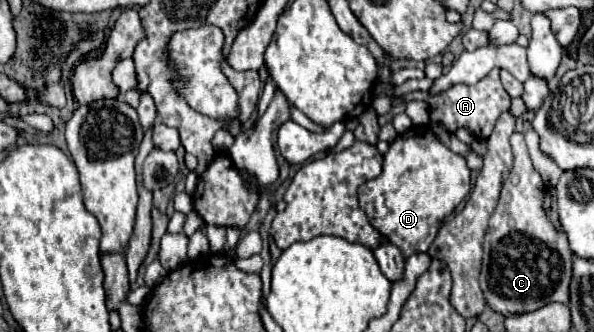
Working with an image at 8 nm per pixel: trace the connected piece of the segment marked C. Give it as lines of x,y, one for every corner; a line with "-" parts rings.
518,132
512,134
512,154
514,154
514,166
506,186
502,186
498,208
490,218
490,228
484,240
484,262
482,262
482,274
480,274
480,288
484,292
486,304
502,316
534,312
550,302
560,302
568,306
570,278
572,278
572,250
568,248
566,234
562,230
556,230
554,224
548,220
548,214
542,206
546,186
540,174
532,166
524,136

